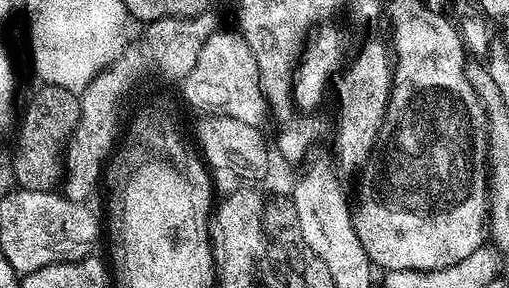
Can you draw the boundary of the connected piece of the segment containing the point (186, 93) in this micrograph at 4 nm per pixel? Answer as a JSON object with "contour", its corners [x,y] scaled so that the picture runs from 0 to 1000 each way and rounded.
{"contour":[[[424,108],[411,122],[395,163],[395,191],[387,191],[379,247],[371,247],[371,260],[356,285],[360,337],[379,375],[393,378],[393,396],[450,399],[458,413],[507,438],[509,417],[528,378],[528,354],[517,330],[517,295],[509,281],[505,205],[497,205],[497,177],[475,122],[462,108],[438,111]]]}

